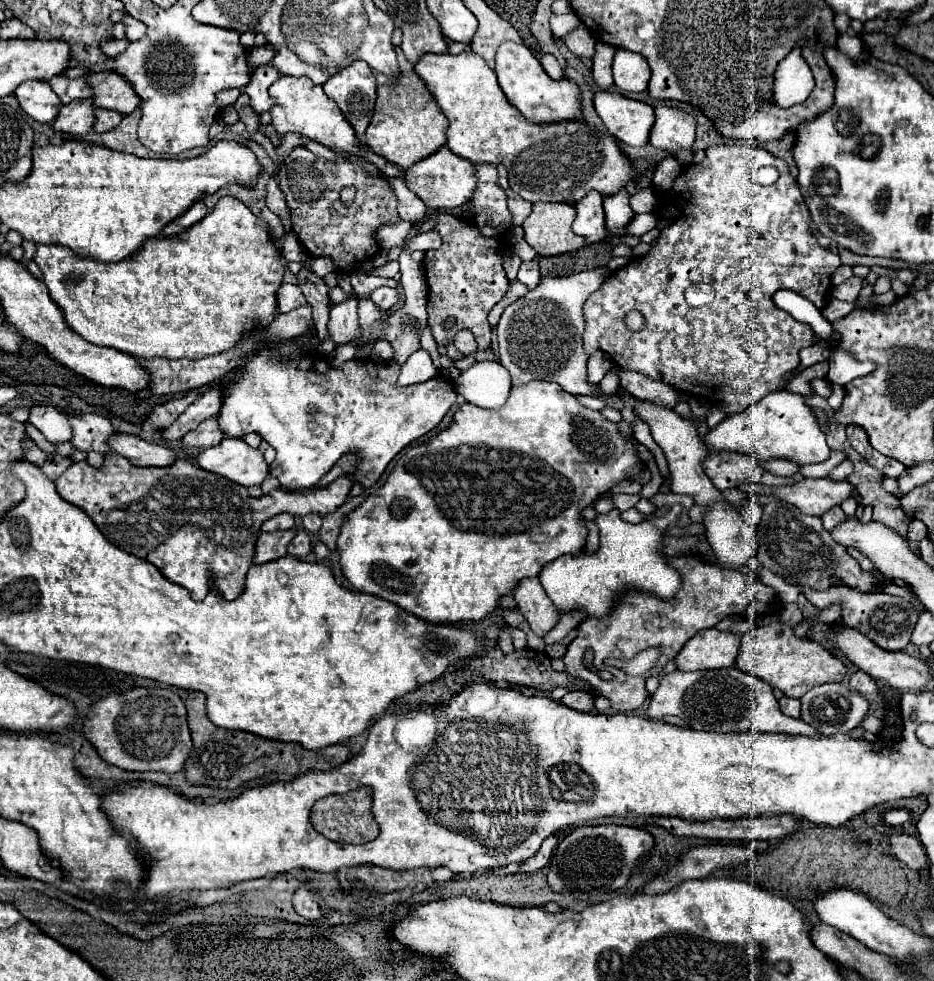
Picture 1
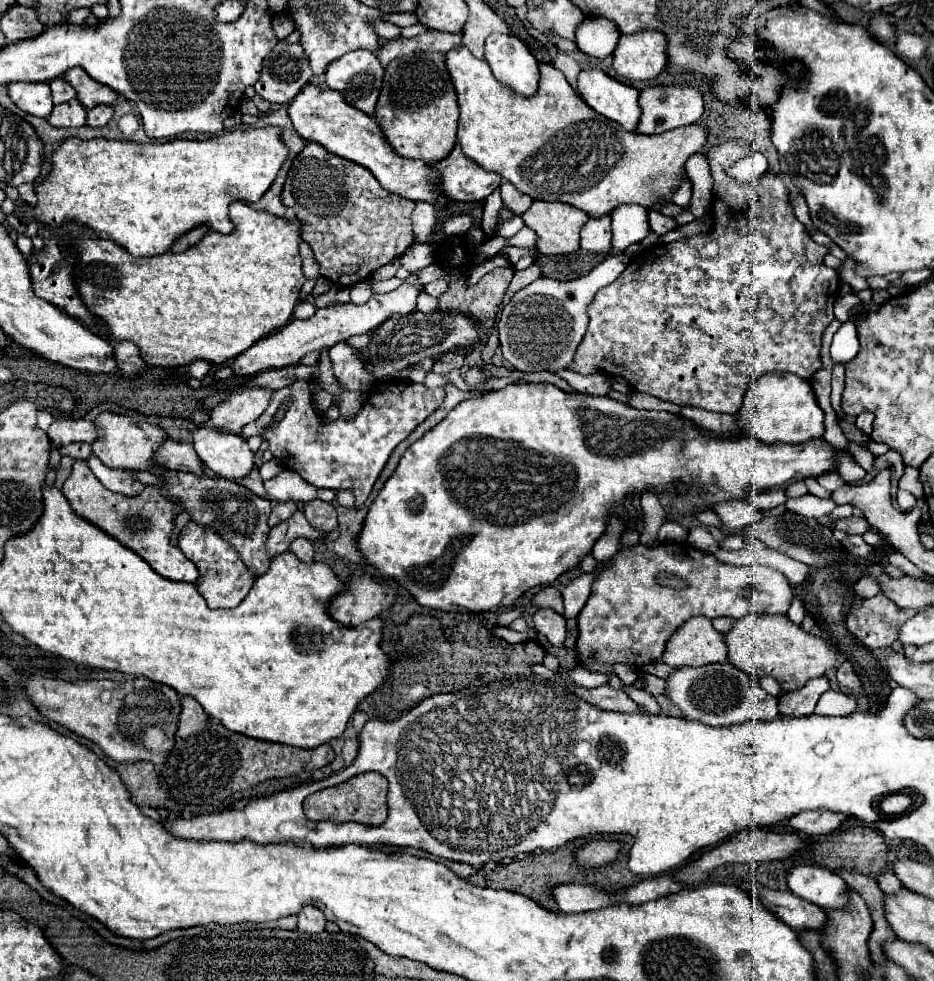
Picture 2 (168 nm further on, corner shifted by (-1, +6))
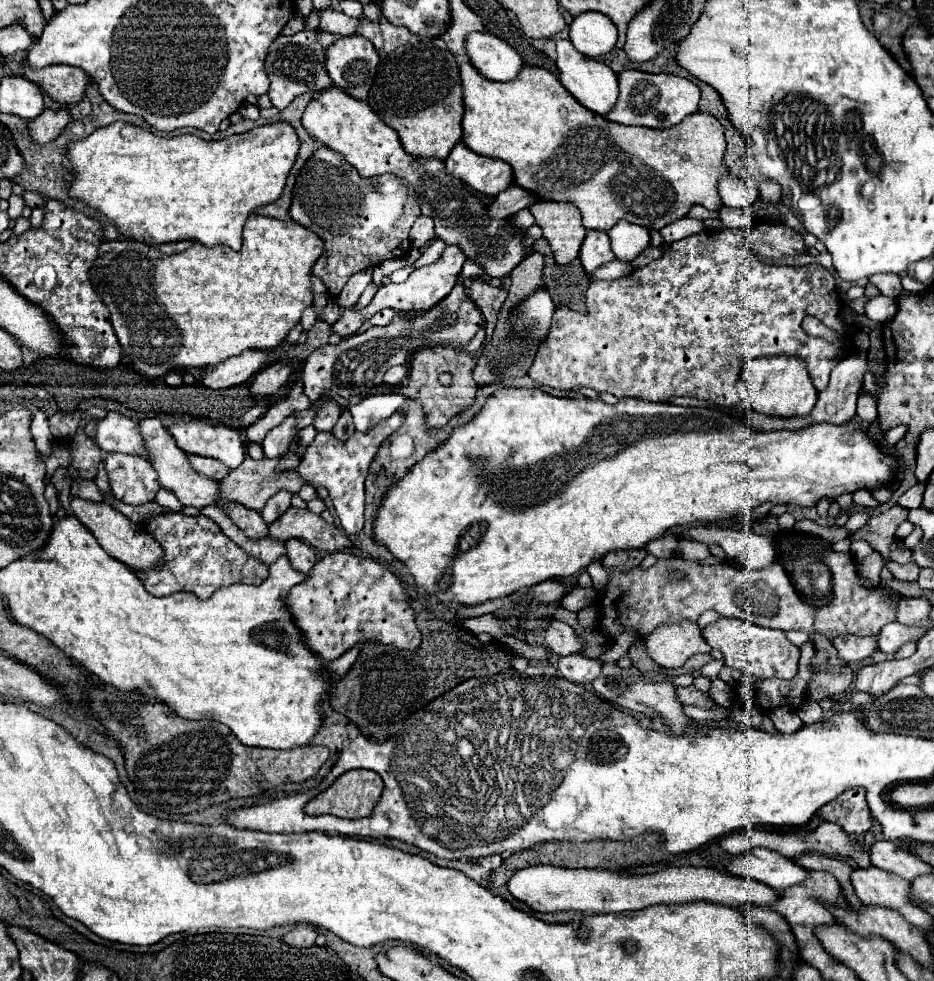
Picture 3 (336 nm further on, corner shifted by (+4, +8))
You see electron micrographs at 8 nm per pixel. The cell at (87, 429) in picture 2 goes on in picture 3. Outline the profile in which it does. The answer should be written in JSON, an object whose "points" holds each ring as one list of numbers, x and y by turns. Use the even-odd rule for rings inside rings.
{"points":[[109,412,97,422,97,436,93,440,103,452,123,452,131,456,145,456,145,446,137,424,119,412]]}

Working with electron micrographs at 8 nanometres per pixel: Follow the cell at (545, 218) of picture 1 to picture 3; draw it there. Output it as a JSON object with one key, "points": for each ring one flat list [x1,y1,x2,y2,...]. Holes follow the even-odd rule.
{"points":[[537,202,531,206,535,224,541,226,543,238,549,242,555,262,565,266,577,258,581,242,585,240,585,226,581,224,581,212,573,204]]}

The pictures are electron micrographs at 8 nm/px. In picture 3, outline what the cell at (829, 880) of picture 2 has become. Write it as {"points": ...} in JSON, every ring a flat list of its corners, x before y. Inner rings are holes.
{"points":[[755,848,735,856,735,860,725,864,723,870,747,880,761,880,761,884,769,884,777,892,801,884,807,876,807,870,797,866,793,860,767,848]]}

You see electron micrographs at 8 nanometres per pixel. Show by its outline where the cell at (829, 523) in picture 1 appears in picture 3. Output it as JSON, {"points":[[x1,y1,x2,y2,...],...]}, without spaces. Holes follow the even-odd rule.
{"points":[[893,506,887,512,873,516,865,528,853,534,853,538,857,540,857,536,861,536,861,540,871,542,871,548,877,550,883,558,889,558,889,544,893,542,897,526,907,520,907,514,907,508]]}

